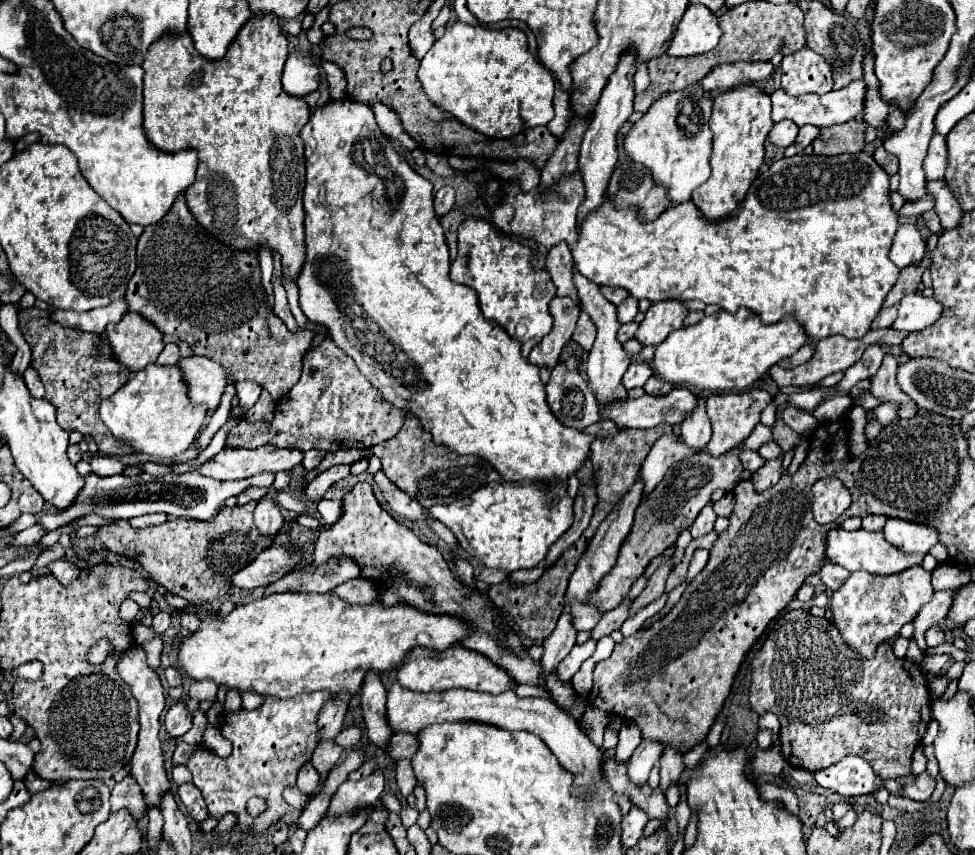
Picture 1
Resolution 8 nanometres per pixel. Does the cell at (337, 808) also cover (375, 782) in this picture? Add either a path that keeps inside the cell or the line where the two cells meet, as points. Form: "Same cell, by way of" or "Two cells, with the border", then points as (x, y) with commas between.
Same cell, by way of (338, 807)

